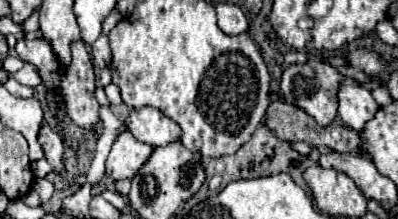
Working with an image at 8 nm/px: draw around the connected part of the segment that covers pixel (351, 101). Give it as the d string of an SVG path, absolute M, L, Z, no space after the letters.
M344 78L338 88L338 114L346 126L360 132L364 124L376 114L378 104L372 98L372 92L354 82L352 78Z

